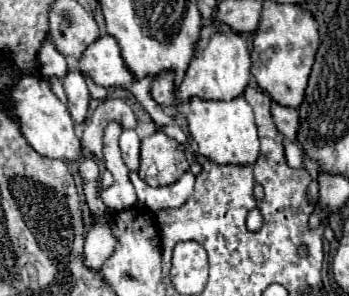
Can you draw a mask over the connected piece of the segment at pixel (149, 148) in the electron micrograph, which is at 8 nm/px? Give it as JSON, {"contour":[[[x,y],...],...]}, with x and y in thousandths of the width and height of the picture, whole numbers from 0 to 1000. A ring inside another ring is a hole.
{"contour":[[[447,443],[441,456],[407,470],[407,530],[395,591],[430,632],[464,632],[510,611],[539,578],[539,537],[516,510],[510,483]]]}

